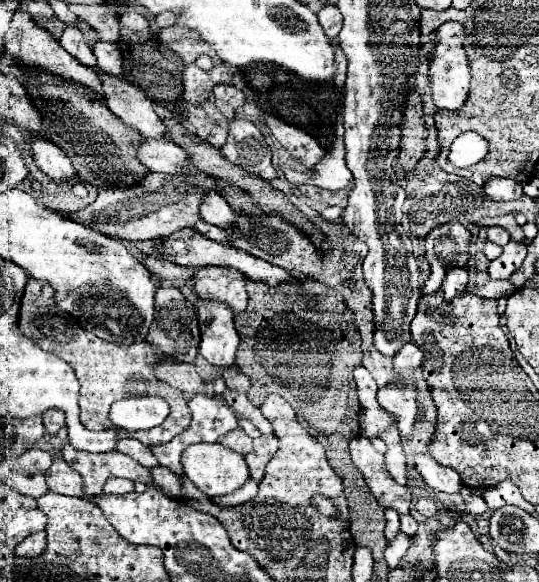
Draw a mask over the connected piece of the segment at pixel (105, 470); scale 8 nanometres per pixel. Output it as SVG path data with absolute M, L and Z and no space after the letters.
M65 444L62 450L63 459L83 478L83 494L97 496L103 492L107 478L127 478L133 482L143 482L145 486L153 486L161 490L151 474L149 468L133 462L133 458L119 454L119 452L105 452L105 454L91 454L75 450L71 444Z

